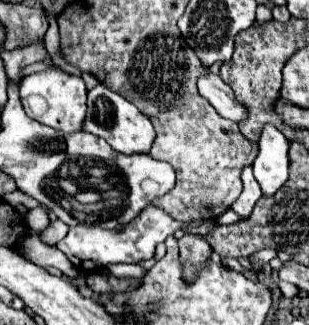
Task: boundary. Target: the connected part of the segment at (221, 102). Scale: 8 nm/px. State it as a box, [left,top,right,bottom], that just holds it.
[197,73,245,121]

